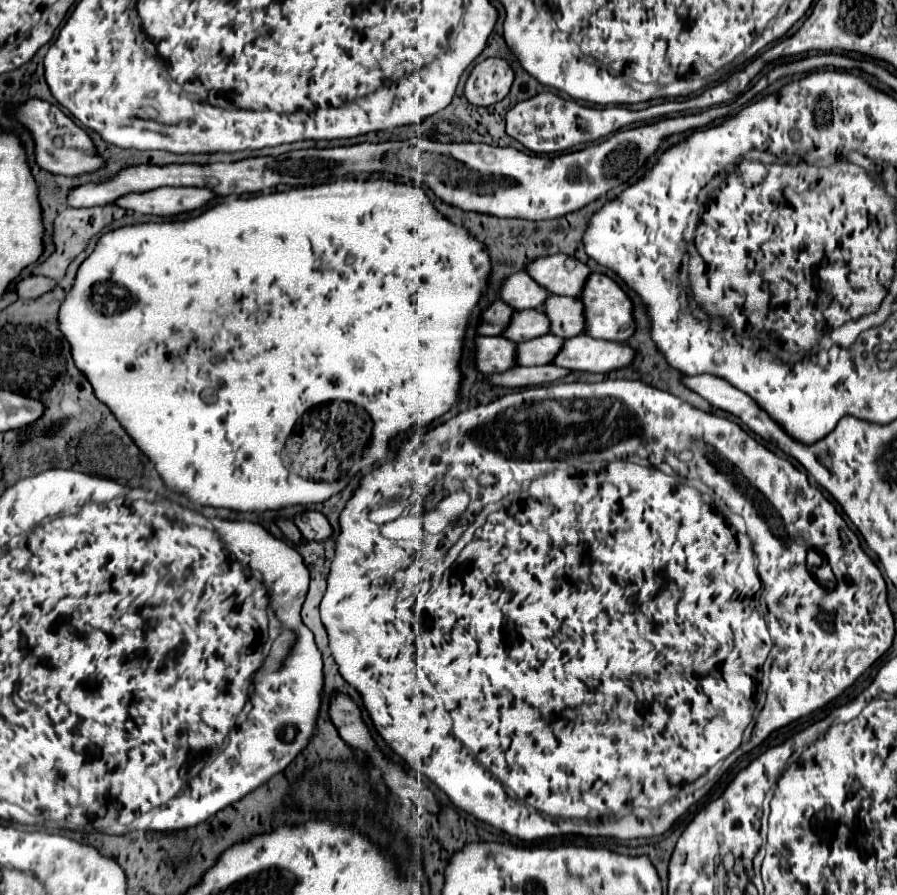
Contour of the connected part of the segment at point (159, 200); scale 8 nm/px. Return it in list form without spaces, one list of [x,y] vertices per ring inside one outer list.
[[[164,186],[148,192],[130,192],[114,200],[116,206],[134,210],[140,214],[154,214],[154,216],[172,216],[180,212],[190,212],[202,208],[214,192],[206,188],[174,188]]]

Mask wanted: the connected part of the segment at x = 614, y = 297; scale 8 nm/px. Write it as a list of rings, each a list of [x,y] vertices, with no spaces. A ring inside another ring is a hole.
[[[590,274],[580,300],[584,302],[584,310],[586,310],[586,334],[612,342],[626,342],[628,338],[634,336],[636,320],[632,314],[632,302],[626,296],[626,292],[620,288],[620,284],[610,276]]]

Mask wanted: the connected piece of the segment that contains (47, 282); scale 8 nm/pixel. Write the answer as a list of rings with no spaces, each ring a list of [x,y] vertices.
[[[30,276],[16,284],[16,294],[18,294],[18,298],[38,298],[44,292],[52,290],[54,286],[56,286],[56,282],[46,276]]]

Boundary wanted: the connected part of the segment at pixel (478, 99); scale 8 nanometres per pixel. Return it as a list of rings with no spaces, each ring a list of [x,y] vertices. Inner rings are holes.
[[[486,58],[476,64],[464,84],[464,98],[474,106],[492,106],[500,102],[514,80],[512,68],[502,58]]]

